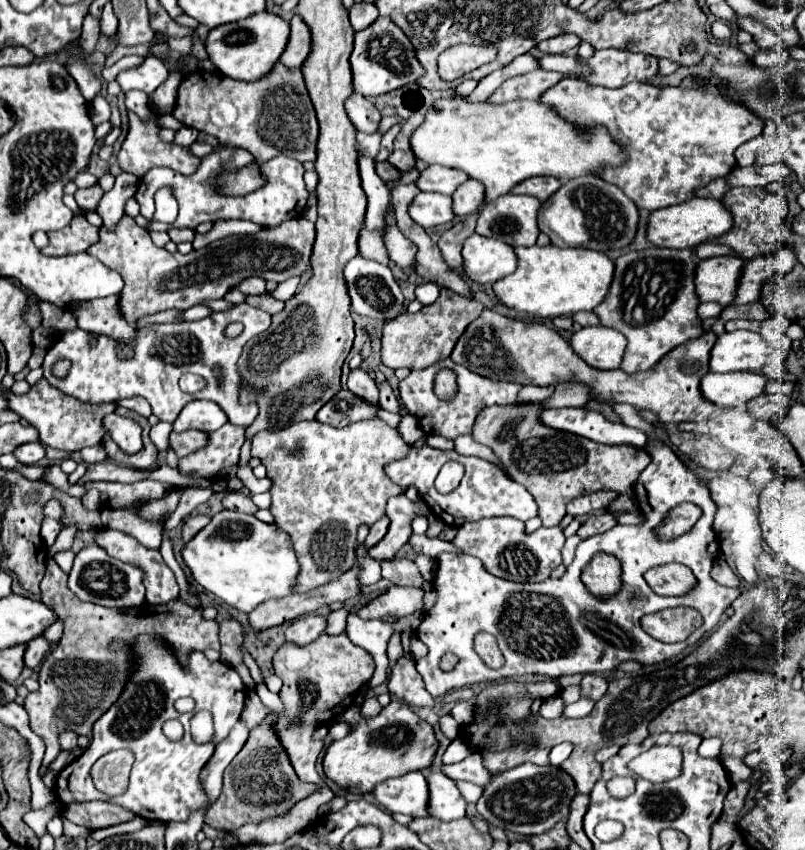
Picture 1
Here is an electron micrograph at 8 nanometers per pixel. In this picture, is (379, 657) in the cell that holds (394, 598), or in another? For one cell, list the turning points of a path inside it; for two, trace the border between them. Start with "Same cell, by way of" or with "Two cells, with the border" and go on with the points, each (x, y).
Two cells, with the border (391, 619), (403, 618), (413, 613), (423, 613)

